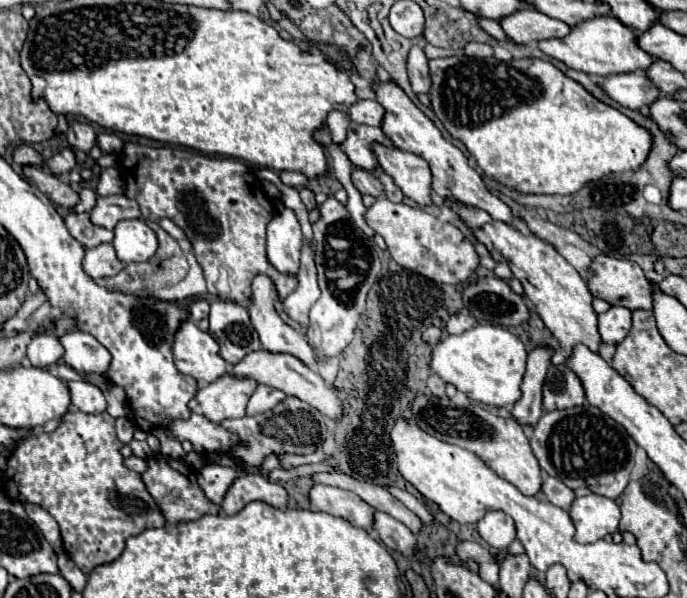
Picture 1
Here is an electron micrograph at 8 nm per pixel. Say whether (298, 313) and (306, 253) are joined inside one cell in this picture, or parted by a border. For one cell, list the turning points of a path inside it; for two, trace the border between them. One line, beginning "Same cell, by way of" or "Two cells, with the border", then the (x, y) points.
Same cell, by way of (298, 301)

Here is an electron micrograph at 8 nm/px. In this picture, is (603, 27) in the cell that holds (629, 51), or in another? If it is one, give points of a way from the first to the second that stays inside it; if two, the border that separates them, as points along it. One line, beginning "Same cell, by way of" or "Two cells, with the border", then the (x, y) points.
Same cell, by way of (604, 39)

